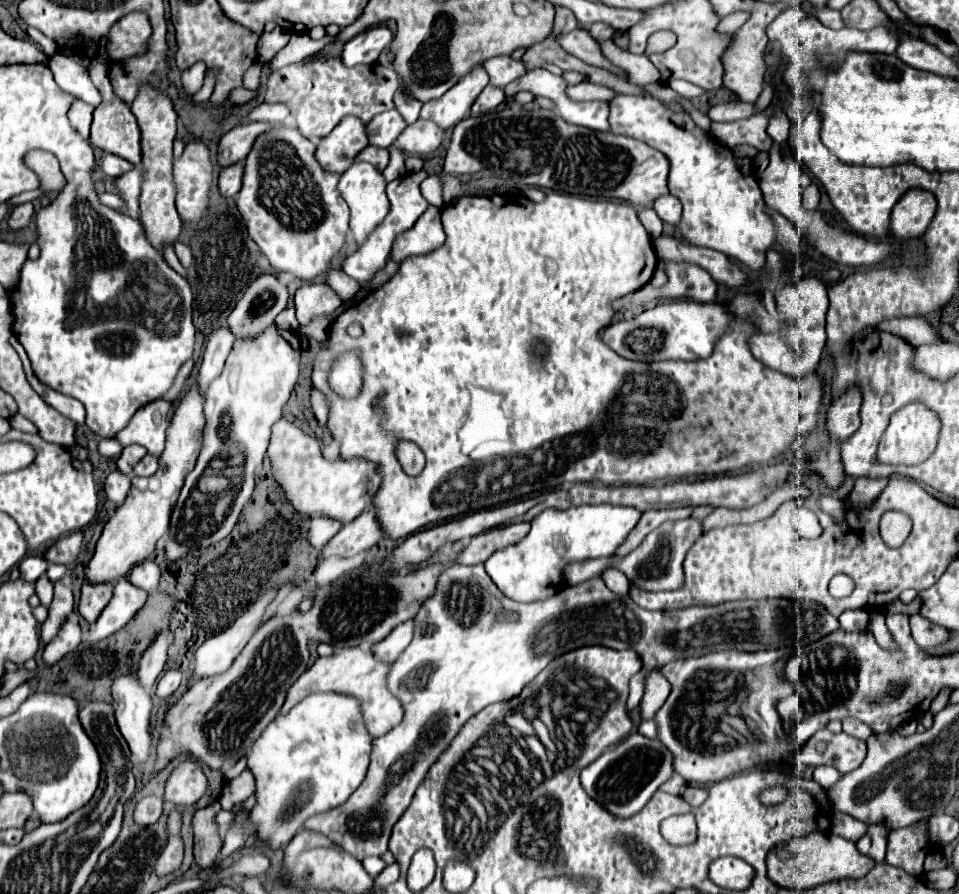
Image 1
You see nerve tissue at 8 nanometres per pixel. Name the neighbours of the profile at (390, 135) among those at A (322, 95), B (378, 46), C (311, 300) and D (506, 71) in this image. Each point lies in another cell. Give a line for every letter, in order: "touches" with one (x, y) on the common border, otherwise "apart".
A: touches (379, 113)
B: apart
C: apart
D: apart

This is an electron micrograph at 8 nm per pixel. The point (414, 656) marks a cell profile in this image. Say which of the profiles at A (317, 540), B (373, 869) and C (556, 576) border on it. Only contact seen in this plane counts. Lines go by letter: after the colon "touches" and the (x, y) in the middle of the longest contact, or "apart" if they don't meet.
A: apart
B: touches (370, 856)
C: touches (512, 598)

